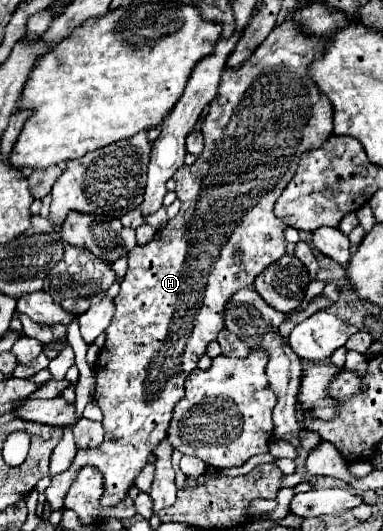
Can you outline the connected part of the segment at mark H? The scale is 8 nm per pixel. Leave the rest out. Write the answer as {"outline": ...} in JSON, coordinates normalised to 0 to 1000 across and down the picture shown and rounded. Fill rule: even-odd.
{"outline":[[[752,30],[747,45],[721,49],[721,53],[700,64],[700,72],[663,94],[663,102],[658,102],[627,128],[595,128],[595,124],[585,128],[585,136],[580,136],[580,154],[574,154],[574,166],[569,166],[569,177],[564,177],[564,185],[548,192],[543,215],[538,215],[538,222],[533,222],[533,230],[527,230],[533,282],[527,282],[527,290],[512,298],[512,305],[507,305],[501,313],[475,313],[475,316],[465,316],[465,320],[454,324],[460,365],[465,365],[465,377],[475,380],[470,399],[465,399],[449,414],[439,414],[439,422],[433,422],[428,429],[418,429],[418,433],[402,441],[402,448],[397,448],[381,463],[355,463],[355,467],[339,471],[339,478],[334,478],[334,512],[329,512],[329,520],[324,520],[324,527],[319,527],[319,535],[313,535],[308,557],[298,561],[303,591],[298,591],[292,610],[277,618],[277,648],[272,648],[272,655],[261,659],[261,670],[256,670],[256,678],[251,678],[251,685],[245,685],[245,693],[240,693],[240,697],[245,697],[245,708],[251,708],[245,753],[251,753],[251,761],[261,765],[261,772],[266,772],[266,780],[272,780],[272,791],[266,791],[272,814],[277,814],[277,817],[272,817],[272,832],[266,832],[266,840],[261,840],[256,847],[251,847],[251,844],[245,844],[245,847],[204,847],[204,855],[198,855],[188,878],[183,878],[172,889],[162,889],[162,893],[136,896],[136,911],[131,911],[131,919],[120,923],[120,942],[125,942],[125,953],[131,953],[136,960],[157,960],[157,957],[167,953],[167,934],[172,934],[172,927],[178,927],[178,919],[183,919],[193,896],[198,896],[198,885],[214,881],[214,878],[230,878],[230,874],[235,874],[235,878],[251,878],[251,881],[266,889],[266,896],[272,896],[272,930],[266,930],[266,942],[261,942],[272,957],[303,953],[303,949],[313,949],[313,945],[329,938],[329,930],[334,930],[339,915],[350,911],[355,896],[360,896],[360,893],[371,889],[371,881],[381,878],[386,855],[402,851],[402,844],[433,825],[433,806],[439,806],[439,798],[444,798],[449,768],[454,768],[454,761],[480,746],[480,716],[486,716],[486,708],[512,693],[522,670],[538,663],[538,652],[543,652],[554,640],[564,640],[564,629],[585,618],[585,614],[580,614],[580,576],[590,573],[590,561],[601,561],[601,557],[606,557],[616,546],[627,546],[627,542],[658,539],[663,524],[668,524],[700,497],[710,497],[715,490],[726,490],[726,486],[742,482],[742,475],[747,475],[742,433],[747,433],[747,429],[742,429],[742,414],[726,411],[726,407],[715,403],[715,384],[721,384],[721,377],[731,373],[731,365],[736,365],[736,358],[747,354],[747,347],[762,339],[762,331],[768,331],[768,324],[773,324],[773,316],[778,316],[783,294],[789,294],[794,286],[809,286],[809,282],[820,282],[820,279],[836,279],[836,275],[856,264],[856,256],[867,252],[867,200],[862,200],[856,188],[825,169],[825,158],[815,158],[815,151],[809,151],[809,143],[804,143],[804,121],[809,121],[815,113],[836,109],[841,98],[846,98],[846,75],[799,72],[799,68],[783,60],[778,45],[762,45],[762,41],[757,41],[757,30]],[[616,467],[627,467],[632,478],[637,478],[637,486],[632,486],[627,497],[616,497],[616,493],[606,490],[606,475],[611,475]]]}

